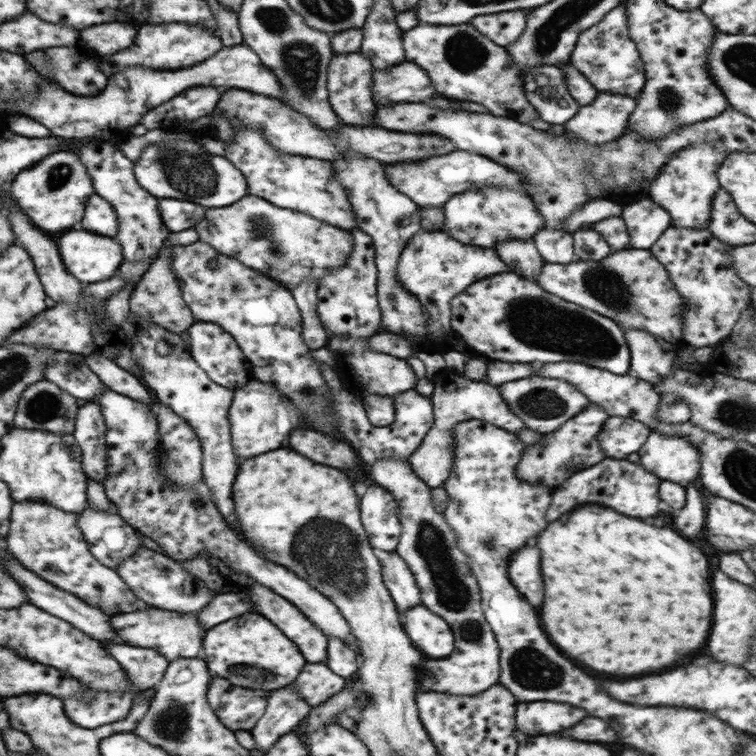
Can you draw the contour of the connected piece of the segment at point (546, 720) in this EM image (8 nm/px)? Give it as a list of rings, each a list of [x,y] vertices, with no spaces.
[[[552,702],[519,703],[515,714],[520,737],[524,737],[524,734],[540,736],[540,734],[562,732],[576,726],[584,718],[586,718],[584,710],[572,708],[568,704],[552,704]]]

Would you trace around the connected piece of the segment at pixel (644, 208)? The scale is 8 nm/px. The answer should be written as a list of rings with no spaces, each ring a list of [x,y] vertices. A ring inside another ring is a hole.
[[[650,196],[640,197],[623,207],[624,222],[630,233],[630,247],[632,249],[646,249],[656,244],[668,226],[672,227],[672,218],[666,209],[658,206]]]

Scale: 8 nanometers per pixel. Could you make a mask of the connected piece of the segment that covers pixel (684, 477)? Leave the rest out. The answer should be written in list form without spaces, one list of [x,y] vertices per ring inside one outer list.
[[[651,431],[637,453],[640,464],[662,480],[672,480],[686,486],[700,474],[698,448],[678,434]]]

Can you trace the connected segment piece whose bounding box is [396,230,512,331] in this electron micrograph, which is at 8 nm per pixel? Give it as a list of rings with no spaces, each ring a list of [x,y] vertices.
[[[422,230],[412,236],[408,244],[404,246],[396,268],[396,279],[404,289],[416,295],[420,299],[424,313],[428,313],[428,329],[444,328],[450,326],[452,309],[451,300],[460,294],[470,284],[482,280],[484,276],[494,276],[500,272],[512,272],[508,263],[502,262],[494,250],[476,248],[468,244],[460,243],[452,235],[446,232],[428,232]]]

